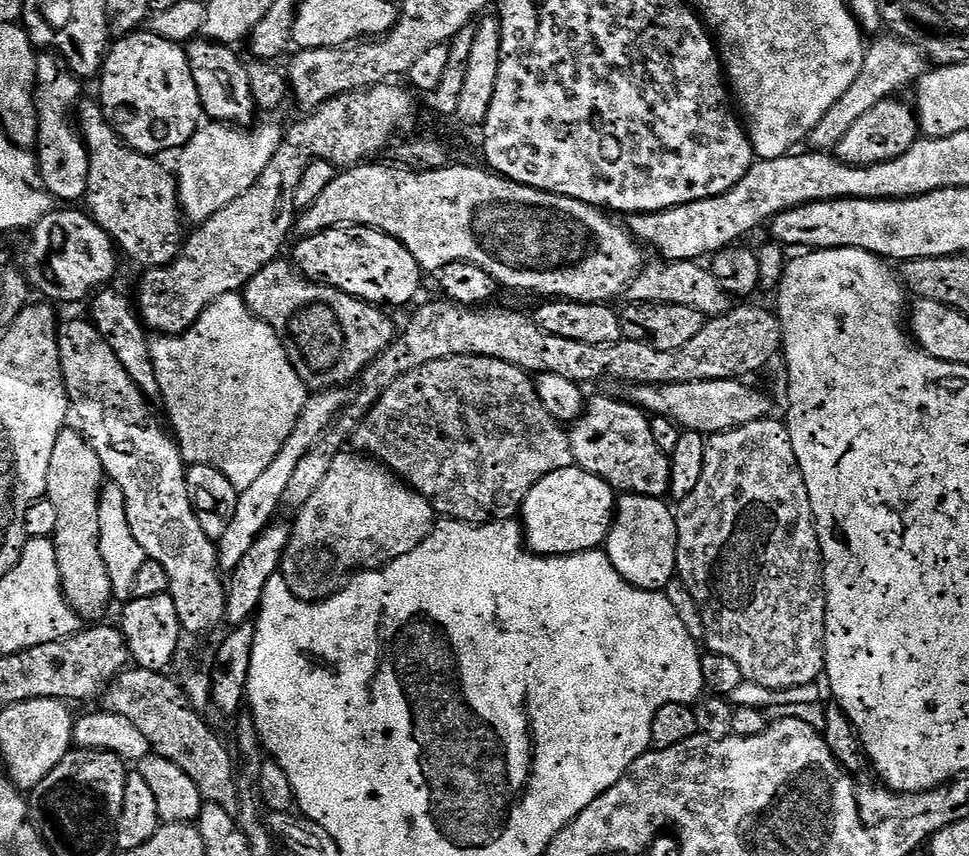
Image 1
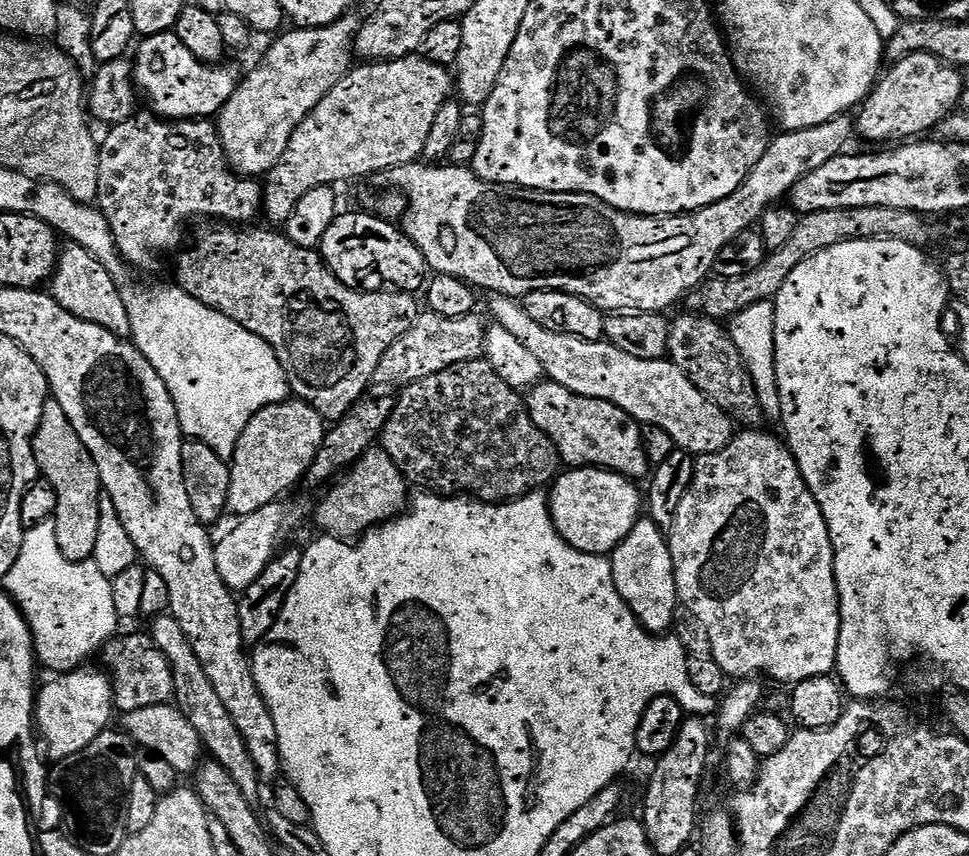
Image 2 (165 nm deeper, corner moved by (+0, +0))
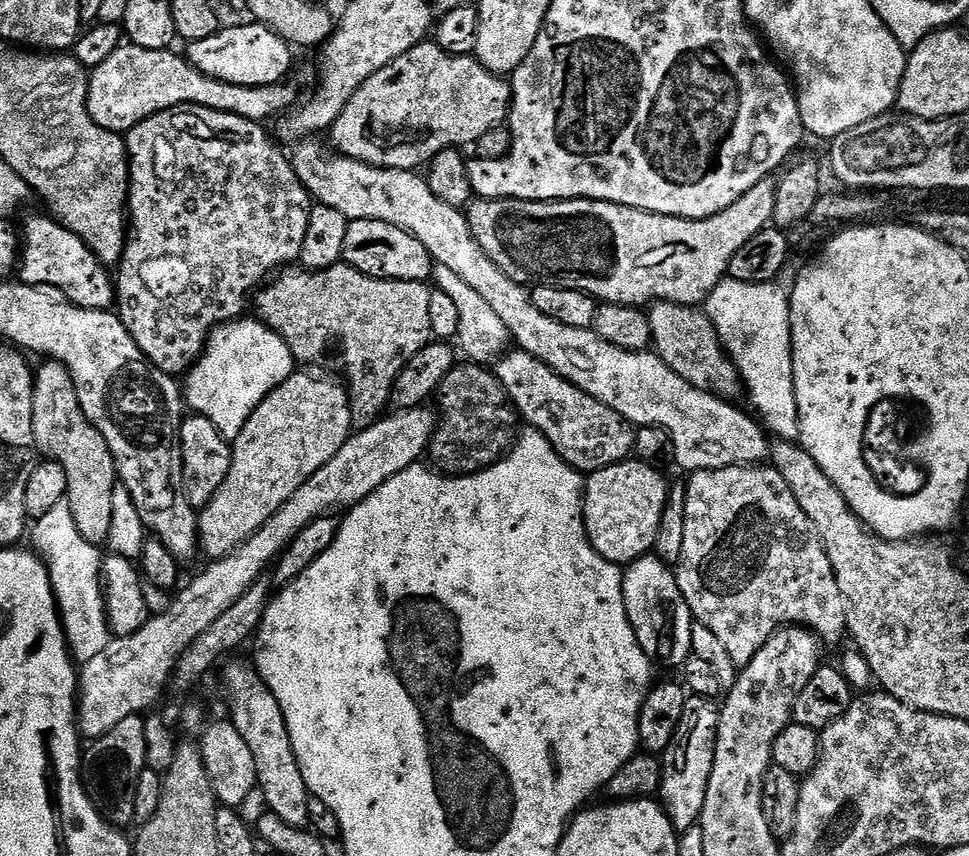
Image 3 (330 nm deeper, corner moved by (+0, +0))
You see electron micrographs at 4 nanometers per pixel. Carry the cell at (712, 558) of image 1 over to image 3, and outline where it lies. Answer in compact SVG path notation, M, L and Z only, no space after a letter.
M775 467L712 468L708 472L691 473L686 485L685 541L682 542L680 563L675 569L676 581L690 606L693 617L699 623L706 625L717 636L718 642L722 642L722 646L726 646L726 654L730 654L733 665L743 666L750 663L754 654L758 654L758 650L762 650L762 646L766 646L768 639L785 626L810 628L825 645L836 644L840 639L845 639L848 631L848 607L844 604L842 590L838 590L836 575L830 566L830 558L824 549L820 529L814 526L814 522L810 522L810 518L802 510L802 506L798 506L798 498L794 498L790 486L786 486L786 478L782 478L782 474L778 474Z

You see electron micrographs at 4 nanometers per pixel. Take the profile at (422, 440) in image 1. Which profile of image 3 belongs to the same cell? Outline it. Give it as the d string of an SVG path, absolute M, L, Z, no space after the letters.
M471 362L457 363L440 386L439 400L444 416L442 412L432 436L430 457L441 473L472 476L508 455L518 436L518 413L495 371Z

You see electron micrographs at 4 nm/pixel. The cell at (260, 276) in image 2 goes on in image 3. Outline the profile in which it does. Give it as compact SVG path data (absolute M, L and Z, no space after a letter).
M343 262L323 270L292 271L296 270L281 271L271 283L255 293L255 315L260 323L284 339L297 365L328 364L336 360L337 366L344 368L345 374L352 379L350 392L354 397L355 411L359 415L360 412L364 416L370 415L371 400L383 392L385 395L386 390L395 386L398 374L408 365L410 358L433 339L430 326L433 289L419 280L379 280Z

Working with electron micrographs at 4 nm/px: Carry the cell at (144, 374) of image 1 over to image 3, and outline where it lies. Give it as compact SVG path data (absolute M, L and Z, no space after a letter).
M43 215L30 217L24 224L24 232L22 228L19 283L55 290L68 303L75 304L78 308L111 309L117 303L117 298L116 285L109 269L101 264L82 242L82 238L78 238L78 234L63 228L51 215Z

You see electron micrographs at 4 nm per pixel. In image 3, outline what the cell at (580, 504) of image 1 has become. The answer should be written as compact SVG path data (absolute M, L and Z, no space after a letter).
M637 458L623 460L620 464L606 466L587 477L584 490L584 525L588 530L588 540L602 558L617 566L627 566L640 557L649 555L655 549L659 536L663 512L668 505L669 481L664 481L665 473L651 468Z

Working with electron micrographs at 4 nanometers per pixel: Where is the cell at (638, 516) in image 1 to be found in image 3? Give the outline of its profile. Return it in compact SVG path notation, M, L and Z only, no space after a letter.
M655 554L642 556L627 565L624 572L624 605L638 642L649 660L677 669L687 664L693 655L694 617L678 586L675 571L669 565Z

